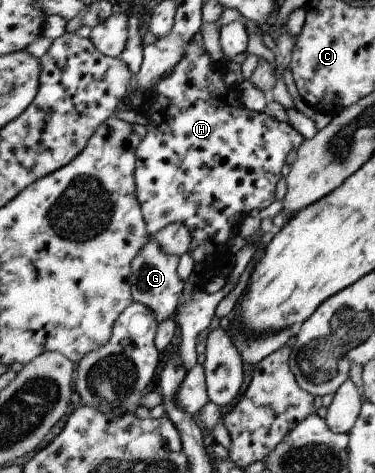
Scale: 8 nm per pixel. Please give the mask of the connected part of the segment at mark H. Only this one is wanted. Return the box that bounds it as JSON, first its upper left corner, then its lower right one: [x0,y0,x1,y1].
[136,39,304,272]

